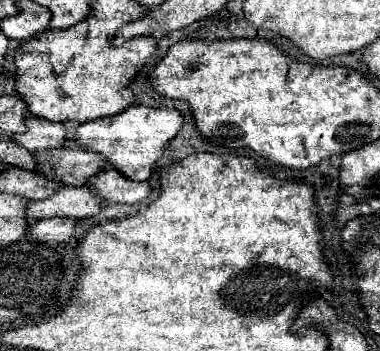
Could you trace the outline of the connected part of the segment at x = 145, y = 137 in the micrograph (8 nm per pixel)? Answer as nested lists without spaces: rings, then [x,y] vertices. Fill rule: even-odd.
[[[131,105],[113,117],[81,123],[75,133],[75,145],[103,155],[107,163],[127,179],[147,181],[149,175],[155,171],[157,159],[163,157],[165,145],[181,131],[181,125],[183,125],[183,117],[177,109],[155,109],[155,107]]]

